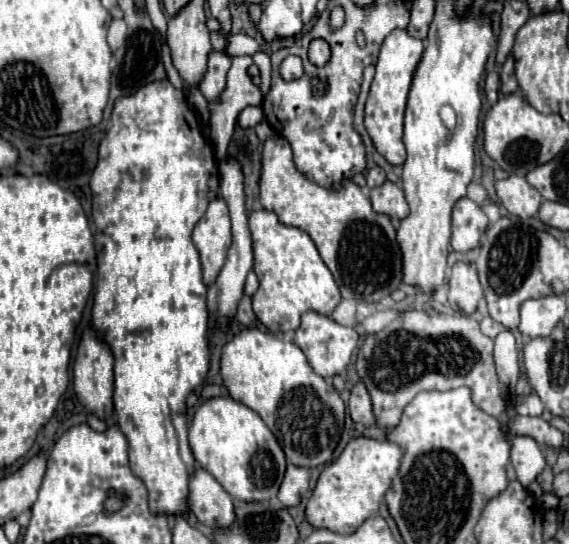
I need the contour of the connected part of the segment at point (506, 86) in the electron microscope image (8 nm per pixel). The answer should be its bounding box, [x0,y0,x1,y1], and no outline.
[500,56,518,94]

